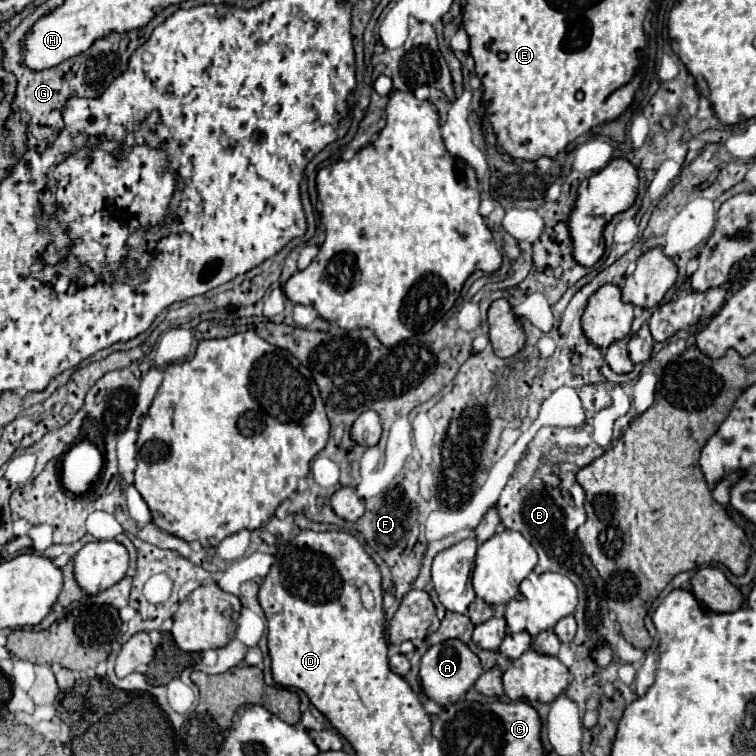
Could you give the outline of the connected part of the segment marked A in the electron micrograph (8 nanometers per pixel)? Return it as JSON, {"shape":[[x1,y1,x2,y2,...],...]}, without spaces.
{"shape":[[445,640,443,644,435,644,425,652,425,656,421,658,419,676,427,698,431,698,439,706,445,706,445,704,459,702,459,698,475,684,481,672,483,672,481,662,467,644,463,644,461,640]]}

